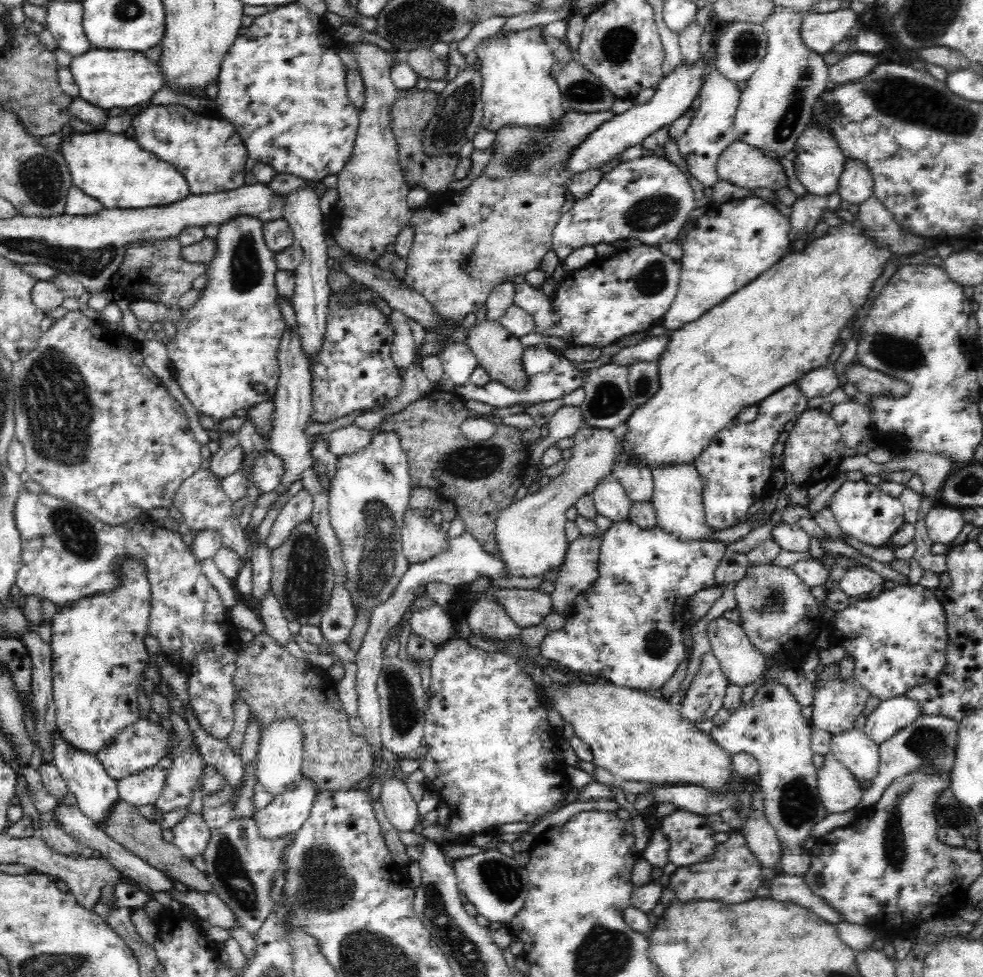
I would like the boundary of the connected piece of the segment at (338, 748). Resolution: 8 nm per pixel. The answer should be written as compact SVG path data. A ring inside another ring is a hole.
M265 630L254 634L253 639L243 647L240 646L237 654L237 670L233 674L234 683L233 702L240 700L247 704L249 709L248 724L258 722L260 734L262 730L274 721L282 721L282 718L290 718L296 721L296 725L302 731L302 766L301 776L304 776L316 784L318 790L341 790L351 792L351 785L364 776L370 774L374 765L374 757L370 751L370 745L363 736L358 736L351 731L349 714L343 710L343 704L338 698L336 687L333 685L329 674L318 666L308 663L306 660L294 657L286 647L279 643L274 636Z

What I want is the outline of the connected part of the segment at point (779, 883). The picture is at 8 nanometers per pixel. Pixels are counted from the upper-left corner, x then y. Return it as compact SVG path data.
M781 875L770 881L766 881L766 877L764 877L762 884L767 884L769 897L777 902L802 906L834 926L842 921L841 915L836 910L811 892L808 885L804 883L803 876Z

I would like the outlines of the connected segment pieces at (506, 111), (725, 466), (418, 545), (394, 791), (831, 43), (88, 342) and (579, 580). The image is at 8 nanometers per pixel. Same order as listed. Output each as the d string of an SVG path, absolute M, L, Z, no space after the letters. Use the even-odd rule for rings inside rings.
M535 26L506 36L490 36L478 44L476 52L483 78L482 128L498 131L502 126L526 126L528 129L553 129L565 117L567 105L551 71L553 52L543 38L543 27Z
M794 384L782 387L782 390L774 392L766 400L762 400L758 404L758 418L750 424L736 424L730 428L718 433L718 436L713 438L710 446L703 450L702 456L696 460L695 467L703 484L703 510L706 515L707 526L712 529L722 531L728 528L737 526L740 522L747 519L748 508L758 500L763 498L777 481L777 459L772 454L772 446L782 431L785 430L785 425L806 412L808 400L802 394L799 388Z
M408 506L404 515L402 550L410 564L424 562L449 549L447 532L420 514L422 510Z
M396 777L386 780L382 783L379 798L390 824L397 832L419 829L422 817L417 809L418 803L412 798L406 783L402 783Z
M838 9L833 13L810 13L803 16L798 33L802 35L803 44L807 50L822 56L842 42L858 19L859 16L851 9Z
M71 310L54 320L50 328L38 338L36 348L30 350L21 360L13 363L12 385L15 391L15 438L20 441L25 451L26 472L43 488L43 492L75 504L78 508L93 514L100 521L113 525L122 525L140 514L147 513L152 508L167 508L173 506L174 495L179 486L196 471L201 470L201 444L195 439L188 417L182 405L174 399L168 387L162 383L147 366L141 353L141 342L122 336L122 332L112 331L108 327L98 325L96 320L85 316L84 311Z
M579 537L569 542L564 564L558 570L558 575L554 579L555 590L551 592L553 612L560 616L564 615L564 617L572 614L579 594L584 594L586 590L590 590L590 586L594 586L594 582L598 582L599 548L600 537Z

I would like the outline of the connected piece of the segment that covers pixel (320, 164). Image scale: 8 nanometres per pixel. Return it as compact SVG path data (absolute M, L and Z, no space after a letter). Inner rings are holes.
M296 2L289 5L277 6L268 12L254 17L253 23L246 27L246 33L239 36L230 48L226 57L223 58L219 79L216 84L218 86L218 94L215 98L215 106L218 109L219 116L238 131L242 137L246 148L248 149L249 158L260 163L266 163L272 166L277 174L293 174L306 181L322 181L326 176L338 174L343 166L351 157L354 150L355 138L359 129L359 111L354 103L348 98L346 86L347 68L340 62L339 52L324 52L324 48L320 46L320 36L324 32L324 18L310 12L309 10L299 7Z

